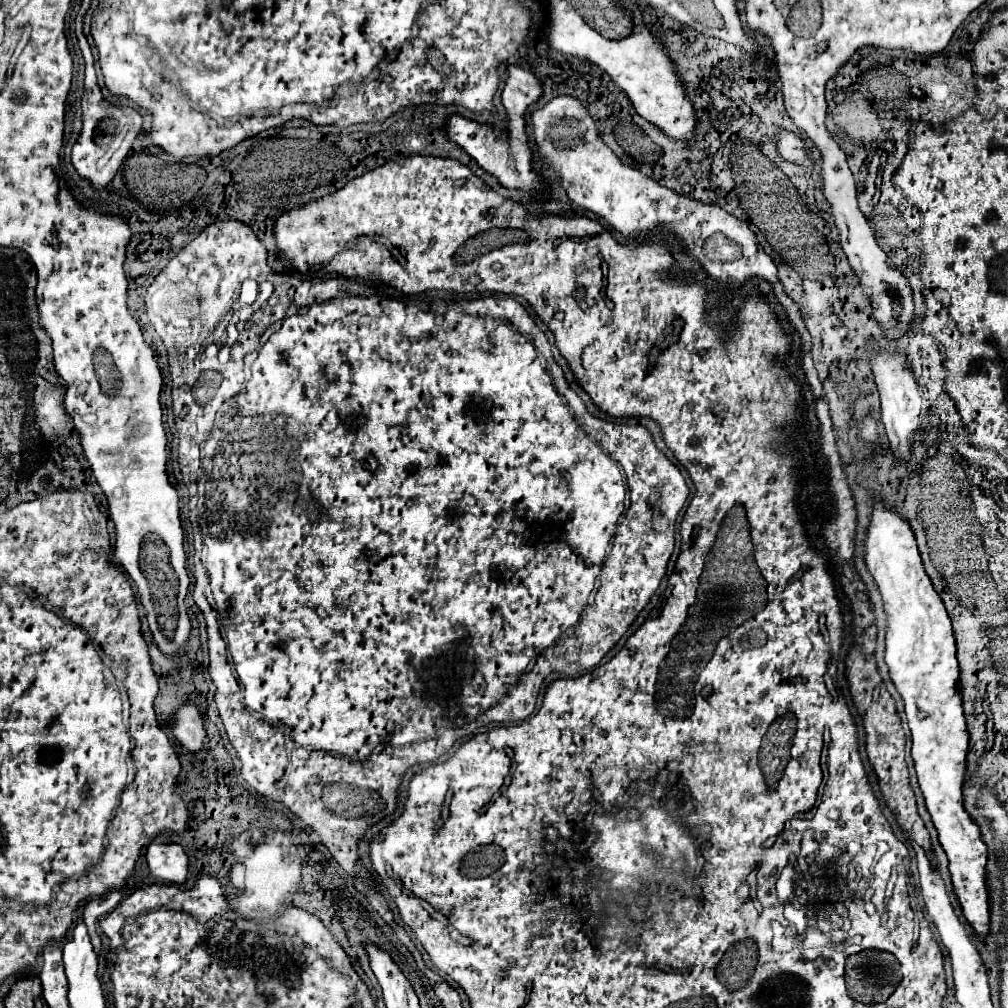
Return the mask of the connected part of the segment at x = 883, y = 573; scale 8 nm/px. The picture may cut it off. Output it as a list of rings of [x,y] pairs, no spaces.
[[[877,503],[869,535],[865,543],[865,563],[875,577],[875,583],[879,585],[879,591],[883,595],[885,611],[887,611],[887,649],[885,649],[885,663],[889,667],[891,681],[895,683],[903,703],[905,703],[905,715],[911,729],[913,739],[913,763],[919,777],[919,787],[923,791],[927,811],[931,815],[931,821],[939,833],[939,843],[943,845],[947,859],[949,859],[949,873],[953,881],[955,895],[959,897],[963,915],[967,923],[973,927],[979,941],[987,941],[989,927],[991,927],[991,899],[989,899],[989,885],[987,885],[987,845],[981,837],[981,829],[977,821],[969,815],[969,811],[963,805],[963,781],[967,773],[967,753],[969,753],[969,731],[965,723],[963,713],[963,701],[961,701],[961,687],[959,687],[959,661],[957,661],[957,647],[955,637],[951,629],[949,615],[945,611],[945,605],[937,591],[931,585],[931,579],[927,577],[923,569],[921,555],[917,551],[917,543],[913,537],[911,527],[905,519],[893,513],[891,507]]]

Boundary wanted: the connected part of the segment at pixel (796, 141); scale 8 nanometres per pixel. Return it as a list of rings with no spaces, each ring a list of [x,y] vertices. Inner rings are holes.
[[[781,131],[781,133],[779,133],[777,151],[779,151],[779,155],[781,155],[783,159],[787,159],[787,161],[795,161],[795,163],[801,163],[801,165],[809,165],[805,145],[803,145],[803,141],[801,141],[797,135],[793,135],[793,133],[787,133],[787,131]]]

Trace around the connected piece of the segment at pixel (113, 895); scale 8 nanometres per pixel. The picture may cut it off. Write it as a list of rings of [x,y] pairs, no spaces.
[[[109,891],[109,893],[101,895],[101,897],[91,899],[83,909],[83,921],[85,921],[87,929],[89,929],[89,937],[91,937],[91,943],[93,943],[97,955],[101,953],[101,937],[97,933],[97,921],[101,919],[103,913],[109,913],[111,909],[115,909],[119,901],[121,901],[121,893],[119,891]]]

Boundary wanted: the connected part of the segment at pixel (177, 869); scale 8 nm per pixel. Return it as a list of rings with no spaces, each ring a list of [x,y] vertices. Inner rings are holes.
[[[167,839],[153,841],[147,849],[147,865],[151,875],[159,881],[171,885],[183,885],[187,881],[189,857],[177,843],[171,843]]]

